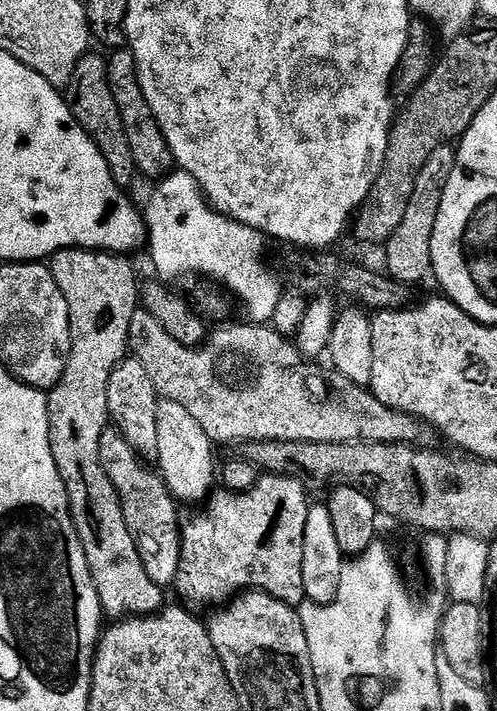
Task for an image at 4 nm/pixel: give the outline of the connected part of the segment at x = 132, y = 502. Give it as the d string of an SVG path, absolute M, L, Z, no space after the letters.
M109 430L106 432L101 442L101 460L104 463L106 474L109 475L110 482L116 487L120 496L121 506L124 507L127 525L130 526L132 536L136 540L136 545L140 551L146 570L150 570L155 577L155 581L161 586L177 583L178 577L181 575L180 560L184 557L184 541L182 539L182 519L180 520L180 512L178 501L173 496L168 483L164 480L163 475L155 467L147 468L143 464L141 454L136 451L135 446L124 436L120 430Z

